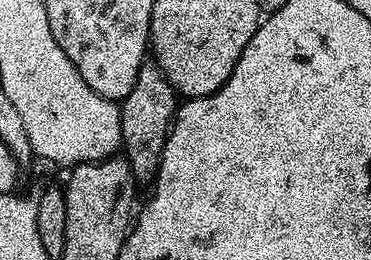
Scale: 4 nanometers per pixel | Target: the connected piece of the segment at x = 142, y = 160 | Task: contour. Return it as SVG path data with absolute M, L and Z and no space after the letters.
M145 63L138 71L138 79L134 79L134 87L130 87L130 95L126 95L120 105L122 156L130 163L137 182L148 183L155 178L177 108L178 94L160 70L160 66Z

